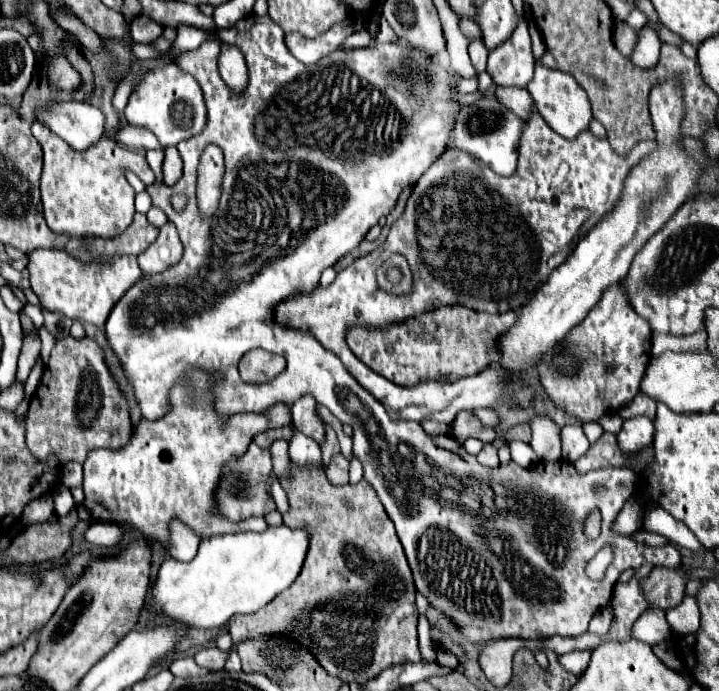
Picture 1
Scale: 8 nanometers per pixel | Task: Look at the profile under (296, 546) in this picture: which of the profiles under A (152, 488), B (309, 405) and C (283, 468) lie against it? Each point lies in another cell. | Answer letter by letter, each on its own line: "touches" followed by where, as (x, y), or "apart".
A: touches (235, 533)
B: apart
C: apart

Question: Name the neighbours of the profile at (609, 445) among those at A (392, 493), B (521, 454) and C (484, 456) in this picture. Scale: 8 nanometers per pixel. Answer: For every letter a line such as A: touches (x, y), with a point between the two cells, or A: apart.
A: touches (597, 468)
B: apart
C: apart

